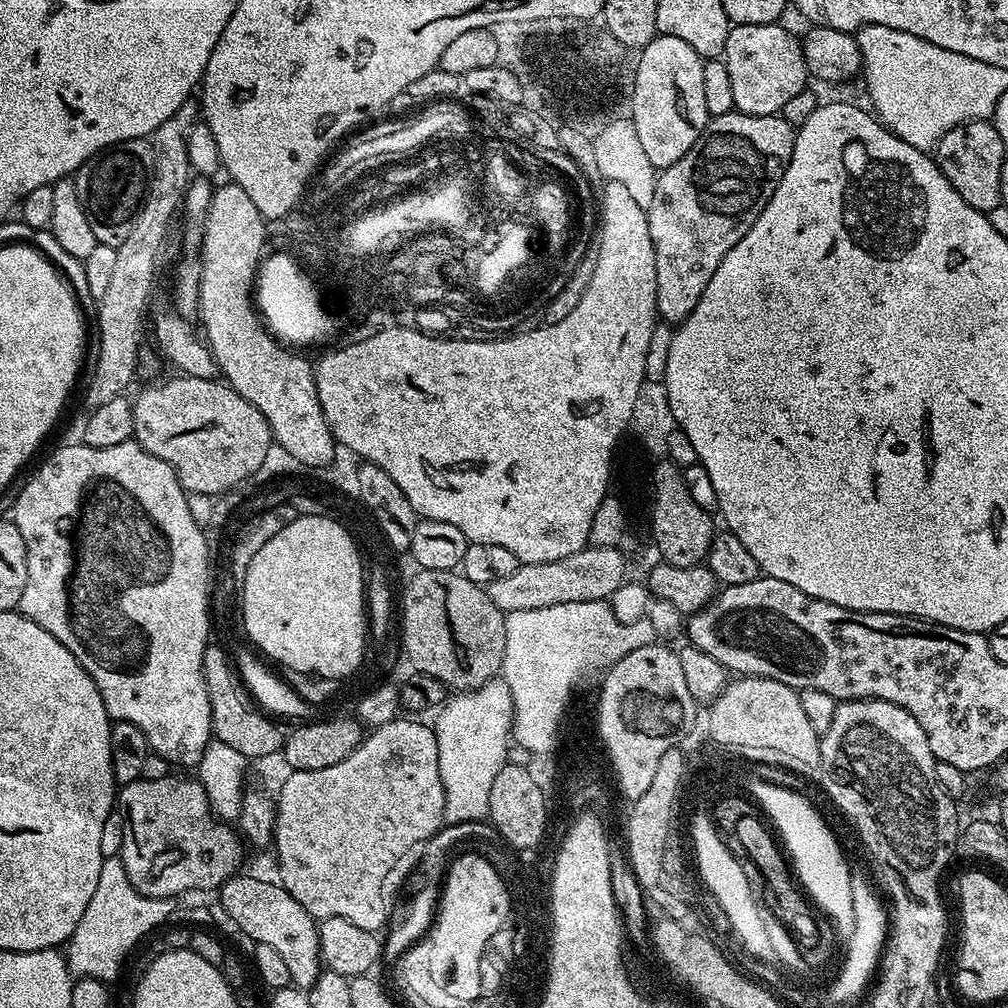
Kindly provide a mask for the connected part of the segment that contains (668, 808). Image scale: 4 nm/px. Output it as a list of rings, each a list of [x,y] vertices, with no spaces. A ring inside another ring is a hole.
[[[668,752],[660,762],[658,773],[650,781],[650,786],[642,798],[631,801],[632,813],[628,816],[628,850],[627,861],[633,875],[640,883],[645,897],[656,908],[661,904],[672,904],[672,896],[660,888],[660,852],[664,852],[664,836],[668,836],[668,820],[672,820],[673,804],[675,804],[676,784],[679,774],[683,771],[683,760],[679,752]]]

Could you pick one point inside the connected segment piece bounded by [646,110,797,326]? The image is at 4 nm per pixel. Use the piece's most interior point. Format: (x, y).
(703, 204)

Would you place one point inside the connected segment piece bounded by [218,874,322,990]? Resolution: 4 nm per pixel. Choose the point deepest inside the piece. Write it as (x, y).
(268, 914)

